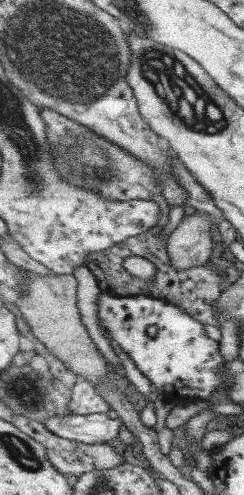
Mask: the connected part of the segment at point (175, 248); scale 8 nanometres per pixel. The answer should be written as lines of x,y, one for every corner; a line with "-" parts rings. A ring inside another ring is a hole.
196,211
186,216
167,239
166,250
171,264
179,270
207,264
214,253
212,227
214,222
210,215
206,217

